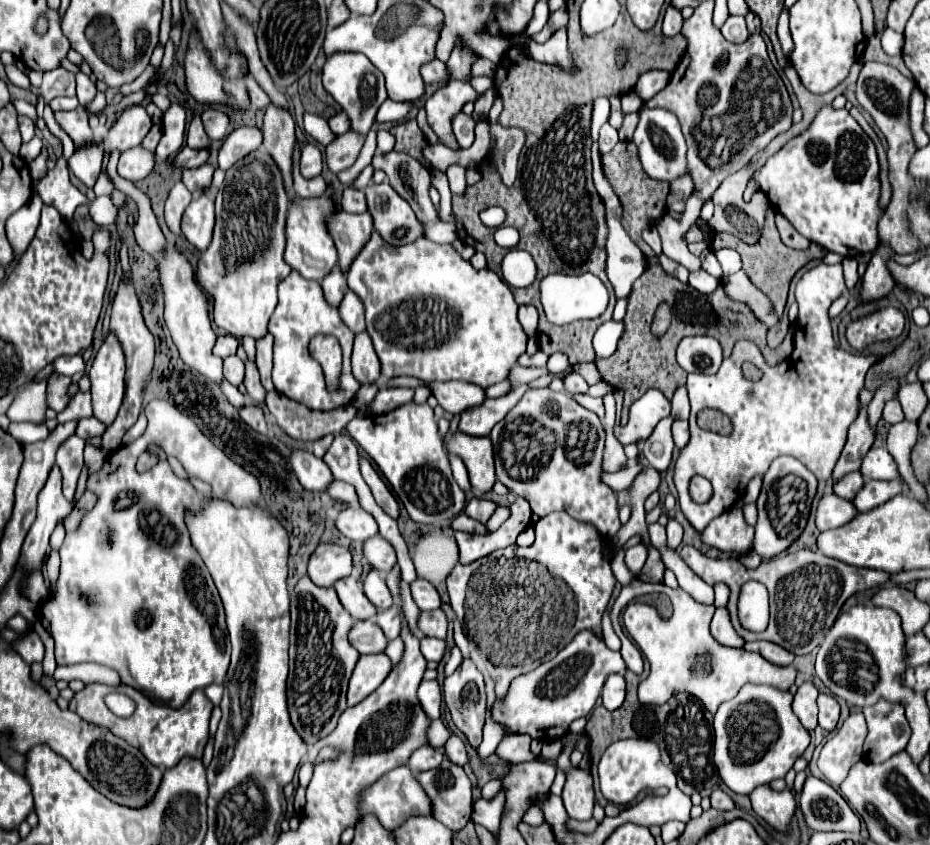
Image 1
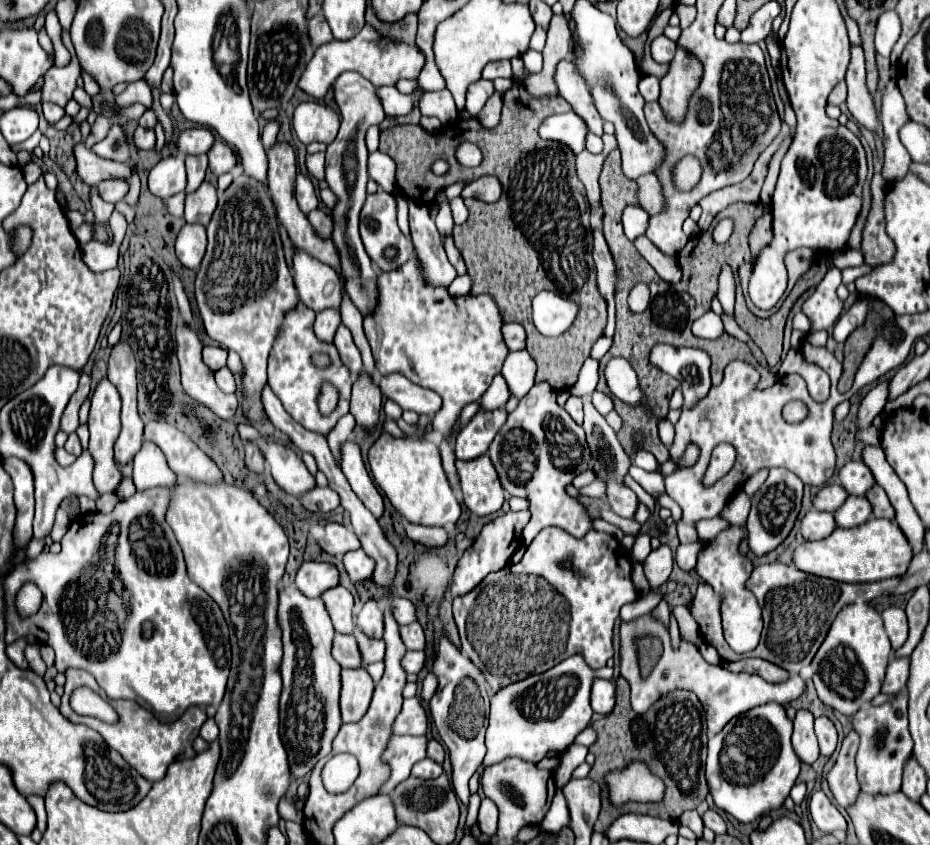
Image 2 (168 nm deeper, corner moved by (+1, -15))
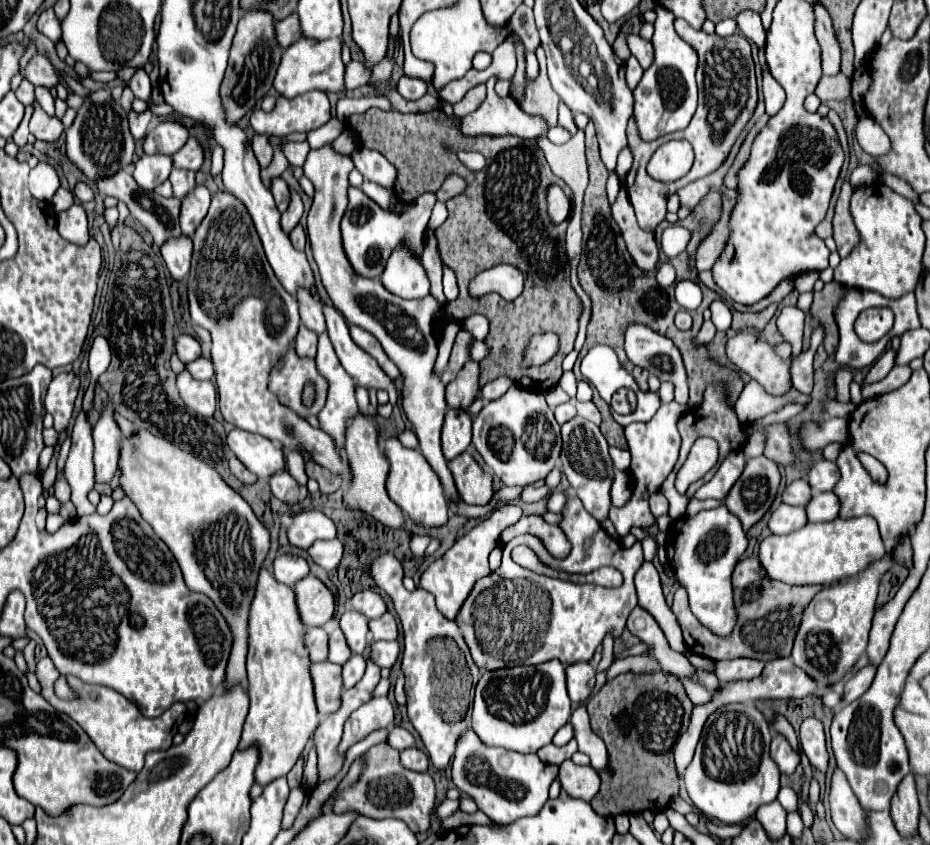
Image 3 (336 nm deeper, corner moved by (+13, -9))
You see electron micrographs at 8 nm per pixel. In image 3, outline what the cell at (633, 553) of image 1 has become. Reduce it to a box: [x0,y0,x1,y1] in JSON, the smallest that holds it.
[634,562,688,654]

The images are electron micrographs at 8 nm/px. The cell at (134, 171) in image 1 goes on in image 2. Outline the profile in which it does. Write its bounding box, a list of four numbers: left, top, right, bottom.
[98,180,128,202]

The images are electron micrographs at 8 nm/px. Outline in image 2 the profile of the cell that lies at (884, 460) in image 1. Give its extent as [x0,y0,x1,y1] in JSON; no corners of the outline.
[838,462,874,496]

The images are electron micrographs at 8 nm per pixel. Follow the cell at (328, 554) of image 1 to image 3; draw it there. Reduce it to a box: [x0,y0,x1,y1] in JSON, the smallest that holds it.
[274,554,310,586]

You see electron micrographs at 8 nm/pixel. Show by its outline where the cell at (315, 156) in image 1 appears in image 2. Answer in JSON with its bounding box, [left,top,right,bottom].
[296,174,318,214]

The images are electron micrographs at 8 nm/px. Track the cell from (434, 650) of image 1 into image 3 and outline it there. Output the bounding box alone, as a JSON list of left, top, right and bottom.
[372,642,400,668]

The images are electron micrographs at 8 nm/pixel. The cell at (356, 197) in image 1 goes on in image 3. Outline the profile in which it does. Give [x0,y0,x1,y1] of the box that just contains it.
[290,224,306,250]

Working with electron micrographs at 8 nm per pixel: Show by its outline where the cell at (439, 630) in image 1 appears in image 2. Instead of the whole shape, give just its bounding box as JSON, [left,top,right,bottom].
[400,622,426,650]

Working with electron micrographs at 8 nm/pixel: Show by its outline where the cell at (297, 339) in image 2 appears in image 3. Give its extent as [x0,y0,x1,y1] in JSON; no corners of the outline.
[268,344,328,418]

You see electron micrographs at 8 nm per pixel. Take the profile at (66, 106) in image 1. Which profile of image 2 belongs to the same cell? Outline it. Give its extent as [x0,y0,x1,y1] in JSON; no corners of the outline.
[42,102,64,122]

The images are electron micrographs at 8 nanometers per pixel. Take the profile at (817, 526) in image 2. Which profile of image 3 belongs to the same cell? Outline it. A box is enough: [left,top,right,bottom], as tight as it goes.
[768,504,808,534]

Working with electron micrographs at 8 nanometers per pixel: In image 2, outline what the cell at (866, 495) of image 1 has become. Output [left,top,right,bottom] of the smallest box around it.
[834,496,872,528]

